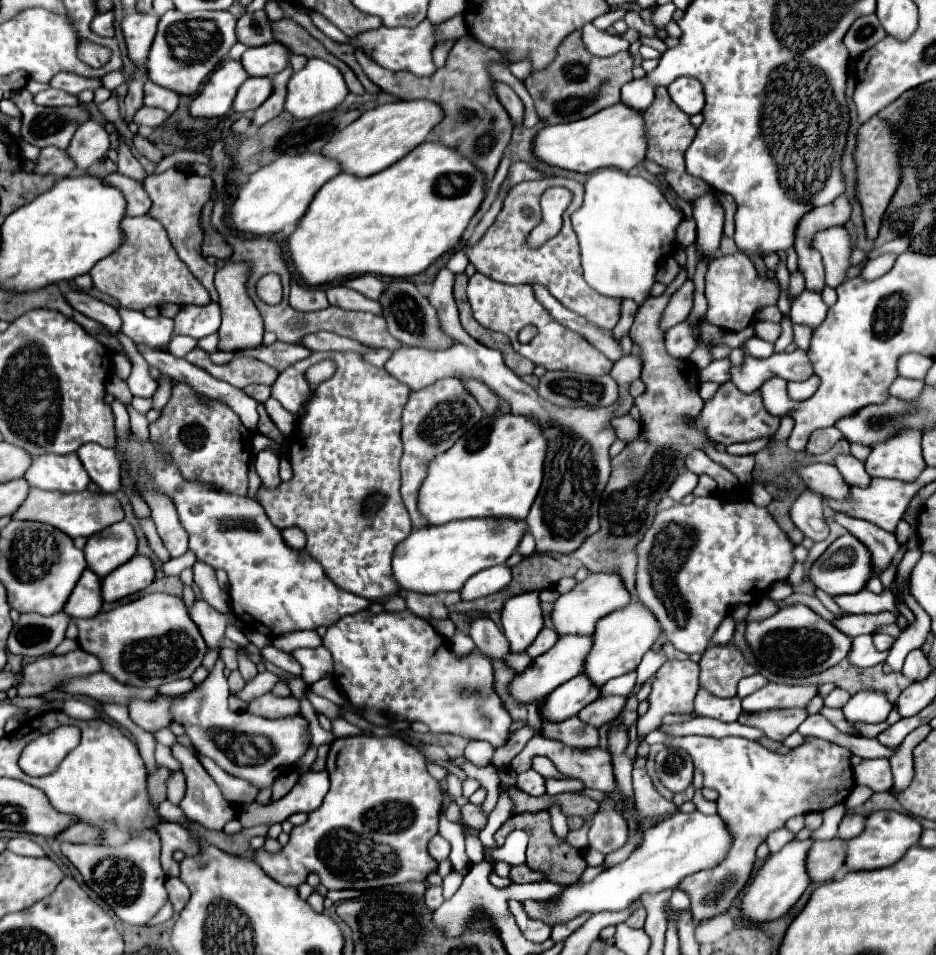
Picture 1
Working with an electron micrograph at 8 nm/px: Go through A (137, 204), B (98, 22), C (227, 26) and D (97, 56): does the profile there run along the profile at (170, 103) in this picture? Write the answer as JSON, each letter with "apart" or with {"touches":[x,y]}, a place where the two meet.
{"A":"apart","B":"apart","C":{"touches":[164,87]},"D":"apart"}

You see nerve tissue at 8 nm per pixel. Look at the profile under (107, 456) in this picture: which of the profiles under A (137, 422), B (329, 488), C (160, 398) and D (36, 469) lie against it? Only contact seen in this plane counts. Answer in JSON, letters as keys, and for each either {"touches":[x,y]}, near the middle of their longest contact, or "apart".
{"A":"apart","B":"apart","C":"apart","D":{"touches":[83,466]}}

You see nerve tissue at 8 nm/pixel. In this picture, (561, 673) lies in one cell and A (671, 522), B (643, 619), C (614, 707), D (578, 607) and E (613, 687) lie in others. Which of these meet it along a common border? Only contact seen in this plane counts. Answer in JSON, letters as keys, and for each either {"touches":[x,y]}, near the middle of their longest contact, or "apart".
{"A":"apart","B":{"touches":[585,654]},"C":"apart","D":{"touches":[575,635]},"E":"apart"}

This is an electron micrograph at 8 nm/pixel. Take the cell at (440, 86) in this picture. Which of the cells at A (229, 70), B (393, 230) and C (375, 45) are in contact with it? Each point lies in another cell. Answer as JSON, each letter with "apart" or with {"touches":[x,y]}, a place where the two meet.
{"A":"apart","B":{"touches":[465,158]},"C":{"touches":[387,67]}}

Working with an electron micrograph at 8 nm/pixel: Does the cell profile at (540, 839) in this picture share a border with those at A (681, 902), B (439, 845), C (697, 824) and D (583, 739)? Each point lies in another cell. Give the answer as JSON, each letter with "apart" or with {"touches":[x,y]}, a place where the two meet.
{"A":"apart","B":"apart","C":{"touches":[570,884]},"D":"apart"}

